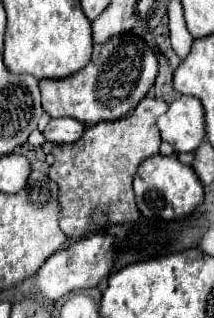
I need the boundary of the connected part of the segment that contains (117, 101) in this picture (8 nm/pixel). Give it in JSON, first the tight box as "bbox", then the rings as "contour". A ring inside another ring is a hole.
{"bbox":[42,33,158,127],"contour":[[[134,33],[116,35],[108,43],[94,45],[90,63],[74,75],[58,81],[42,79],[42,109],[50,117],[72,117],[86,127],[102,121],[118,121],[128,117],[140,99],[146,97],[148,89],[154,85],[156,73],[158,63],[154,51],[142,37]]]}

